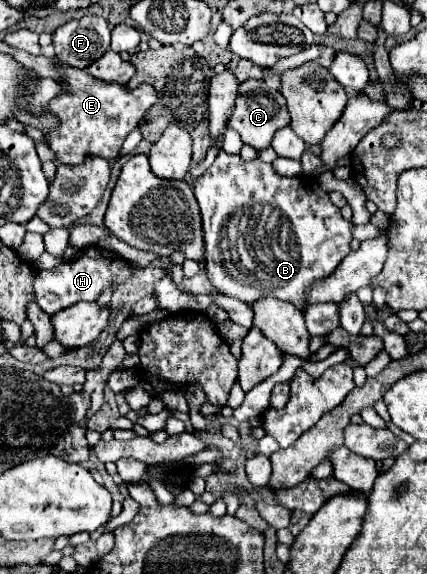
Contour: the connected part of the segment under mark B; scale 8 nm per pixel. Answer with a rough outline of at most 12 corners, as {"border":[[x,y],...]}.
{"border":[[220,150],[194,182],[206,276],[306,292],[352,222],[310,176]]}

